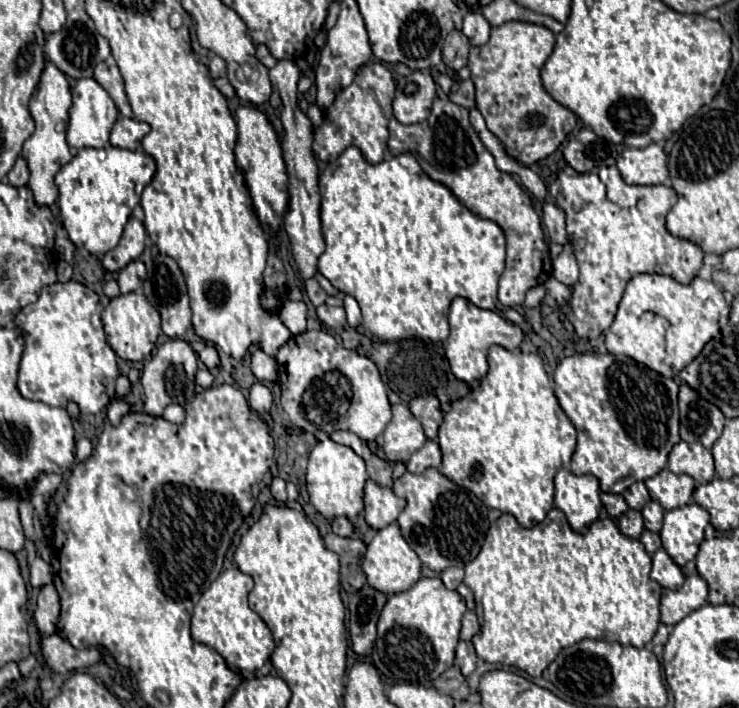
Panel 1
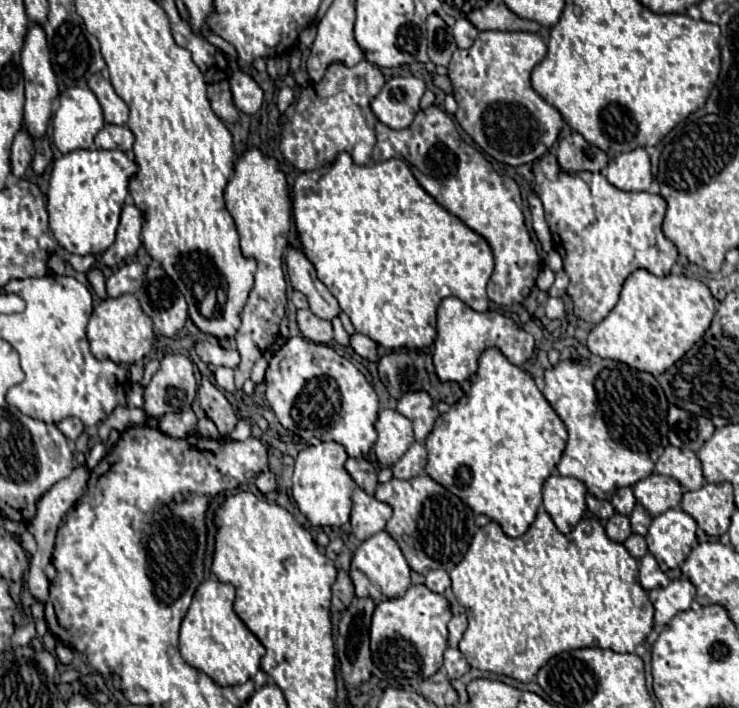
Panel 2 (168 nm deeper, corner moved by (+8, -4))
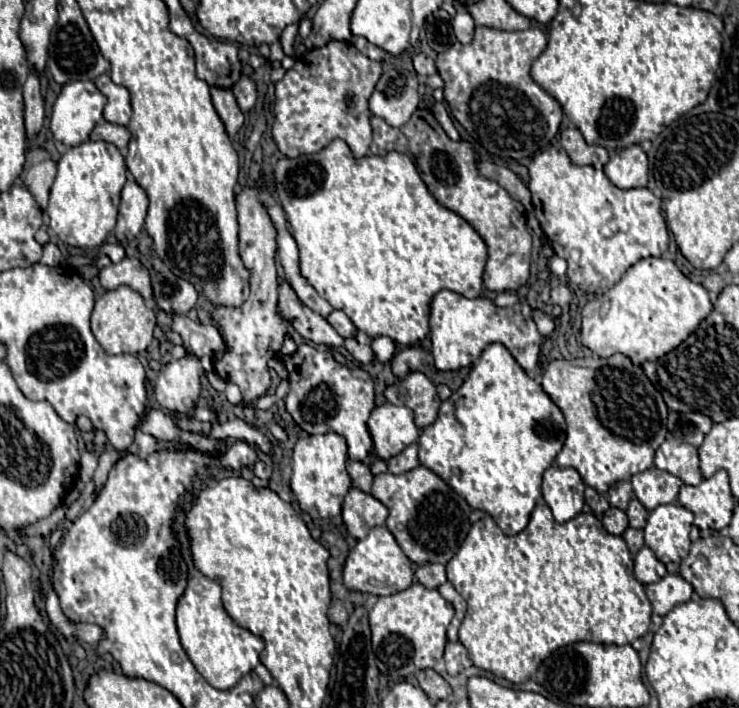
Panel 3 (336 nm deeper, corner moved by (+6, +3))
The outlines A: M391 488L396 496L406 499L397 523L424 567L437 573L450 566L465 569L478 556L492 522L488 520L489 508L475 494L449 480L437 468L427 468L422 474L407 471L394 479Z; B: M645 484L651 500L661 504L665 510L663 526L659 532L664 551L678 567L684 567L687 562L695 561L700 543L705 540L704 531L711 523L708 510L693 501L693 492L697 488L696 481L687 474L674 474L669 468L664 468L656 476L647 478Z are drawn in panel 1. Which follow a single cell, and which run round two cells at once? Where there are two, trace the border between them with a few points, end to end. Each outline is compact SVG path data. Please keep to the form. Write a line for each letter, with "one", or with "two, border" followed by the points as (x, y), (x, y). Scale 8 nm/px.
A: one
B: two, border (692, 501), (678, 507), (665, 511)

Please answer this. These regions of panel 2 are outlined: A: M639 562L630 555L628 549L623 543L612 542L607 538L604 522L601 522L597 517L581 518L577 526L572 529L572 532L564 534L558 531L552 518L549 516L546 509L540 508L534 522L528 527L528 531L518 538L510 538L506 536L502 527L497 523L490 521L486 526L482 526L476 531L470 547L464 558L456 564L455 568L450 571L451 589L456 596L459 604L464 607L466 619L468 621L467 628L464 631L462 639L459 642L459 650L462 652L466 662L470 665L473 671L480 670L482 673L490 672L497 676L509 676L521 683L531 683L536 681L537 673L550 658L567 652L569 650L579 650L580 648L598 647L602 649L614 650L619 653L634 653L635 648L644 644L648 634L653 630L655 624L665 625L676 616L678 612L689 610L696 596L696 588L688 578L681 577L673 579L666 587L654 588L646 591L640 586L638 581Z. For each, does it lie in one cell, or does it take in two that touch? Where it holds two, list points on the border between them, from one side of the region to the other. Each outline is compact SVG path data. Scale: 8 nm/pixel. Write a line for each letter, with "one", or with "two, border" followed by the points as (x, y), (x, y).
A: two, border (647, 591), (649, 601), (654, 610), (653, 621), (655, 623)

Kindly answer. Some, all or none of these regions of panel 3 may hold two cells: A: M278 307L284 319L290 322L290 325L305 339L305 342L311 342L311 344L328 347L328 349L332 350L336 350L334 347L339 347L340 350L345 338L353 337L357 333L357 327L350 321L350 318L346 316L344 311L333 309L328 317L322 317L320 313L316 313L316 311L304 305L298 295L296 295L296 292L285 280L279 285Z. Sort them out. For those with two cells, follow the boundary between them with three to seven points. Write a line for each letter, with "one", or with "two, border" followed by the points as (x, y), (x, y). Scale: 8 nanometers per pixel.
A: two, border (326, 318), (327, 322), (344, 338)

